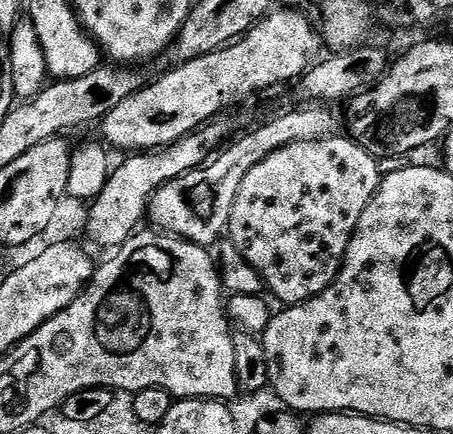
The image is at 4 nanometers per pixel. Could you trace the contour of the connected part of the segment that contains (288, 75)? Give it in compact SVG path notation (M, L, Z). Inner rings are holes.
M282 8L269 12L239 40L202 58L194 58L194 62L169 67L165 76L158 77L153 84L152 81L145 83L144 87L130 94L130 98L126 98L122 106L114 106L114 110L110 110L110 114L106 114L99 125L100 132L104 135L103 143L113 149L121 148L124 154L168 148L183 136L188 136L197 128L203 128L205 124L217 119L223 108L240 104L243 100L250 99L255 92L264 92L275 84L284 84L287 80L299 81L313 63L312 55L322 48L322 36L317 25L315 28L306 17L299 16L292 8Z

